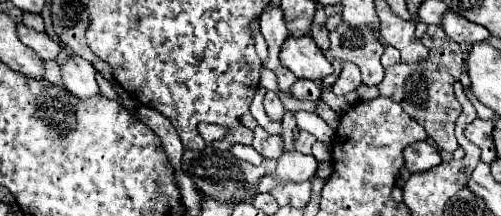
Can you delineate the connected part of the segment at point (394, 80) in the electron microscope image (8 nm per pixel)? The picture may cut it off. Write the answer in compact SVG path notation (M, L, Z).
M428 25L422 37L422 43L430 51L428 63L410 63L410 65L398 63L398 65L386 67L384 81L378 85L378 89L382 97L388 97L400 103L402 109L426 129L426 133L434 139L434 143L440 149L454 153L458 149L458 141L454 135L454 121L458 119L462 107L454 97L452 83L460 79L464 55L456 41L444 37L444 29L440 25Z

